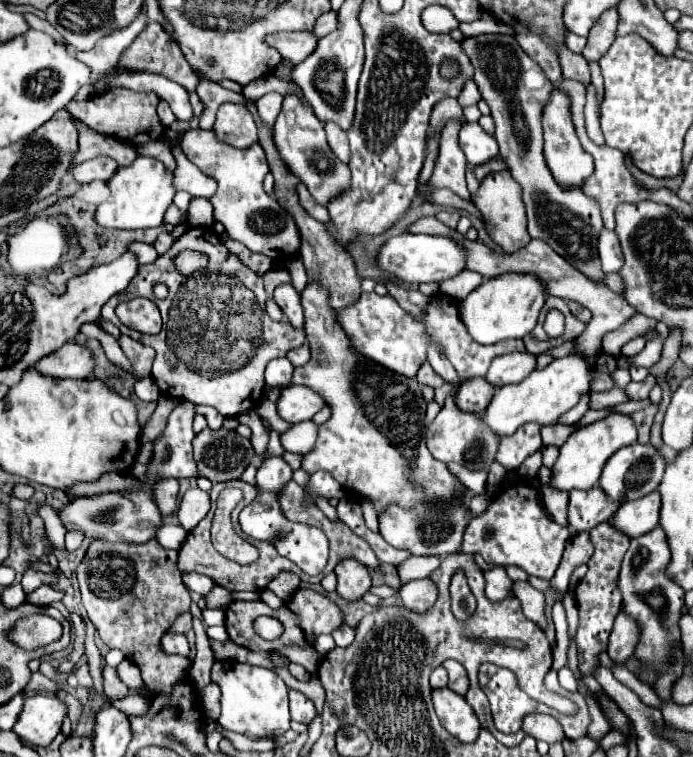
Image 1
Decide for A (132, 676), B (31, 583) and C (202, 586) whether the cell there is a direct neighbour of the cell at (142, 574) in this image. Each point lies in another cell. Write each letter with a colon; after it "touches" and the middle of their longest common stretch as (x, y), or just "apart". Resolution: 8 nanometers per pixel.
A: touches (137, 666)
B: apart
C: touches (184, 582)

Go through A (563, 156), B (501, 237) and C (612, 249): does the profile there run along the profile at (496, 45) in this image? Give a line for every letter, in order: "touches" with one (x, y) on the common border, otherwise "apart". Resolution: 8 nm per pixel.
A: touches (542, 148)
B: touches (522, 201)
C: touches (598, 252)

